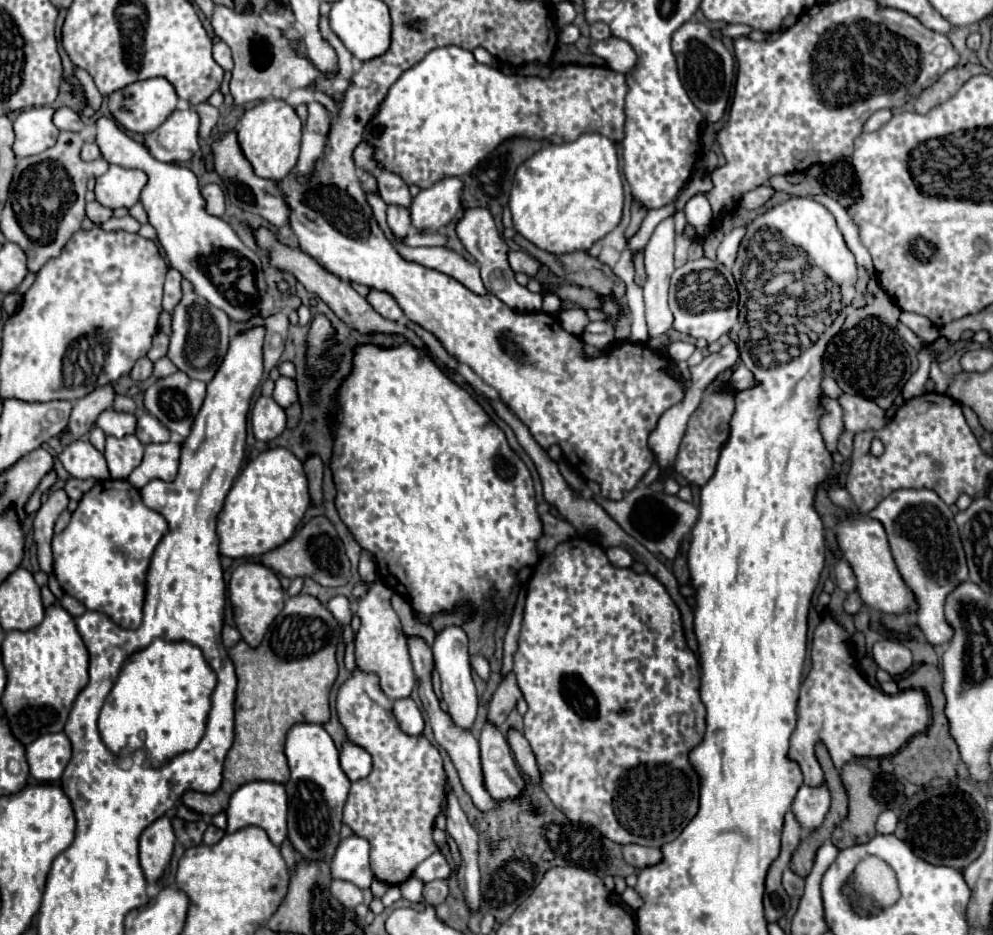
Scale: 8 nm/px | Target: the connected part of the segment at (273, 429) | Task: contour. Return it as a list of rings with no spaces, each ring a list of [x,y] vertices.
[[[259,397],[251,411],[253,435],[257,441],[269,441],[283,433],[287,423],[285,409],[271,397]]]

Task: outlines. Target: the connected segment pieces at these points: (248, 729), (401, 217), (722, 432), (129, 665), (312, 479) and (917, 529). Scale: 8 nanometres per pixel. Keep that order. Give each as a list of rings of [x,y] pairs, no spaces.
[[[297,595],[287,599],[259,647],[249,647],[241,639],[229,649],[237,673],[235,741],[225,757],[221,787],[211,795],[199,791],[183,793],[181,801],[185,807],[203,815],[217,815],[227,809],[231,793],[243,783],[289,781],[289,767],[283,753],[287,731],[301,721],[321,721],[325,725],[331,719],[329,693],[337,679],[335,649],[339,635],[339,623],[325,605],[311,595]]]
[[[387,205],[387,223],[397,237],[405,237],[411,227],[409,209],[401,205]]]
[[[719,391],[715,395],[705,395],[699,409],[691,415],[687,433],[683,437],[683,443],[675,459],[675,471],[683,475],[691,485],[703,487],[715,473],[719,451],[729,437],[729,419],[731,419],[733,409],[735,409],[733,391]]]
[[[155,639],[123,663],[99,715],[101,739],[117,759],[145,751],[153,769],[163,767],[173,757],[193,751],[205,735],[215,687],[217,675],[199,647],[187,641]]]
[[[311,455],[304,462],[304,470],[308,479],[309,493],[311,503],[319,505],[323,499],[323,489],[321,489],[321,481],[323,481],[323,463],[317,455]]]
[[[899,489],[899,491],[893,491],[889,497],[885,497],[867,517],[881,521],[885,527],[885,533],[887,533],[889,545],[891,545],[891,553],[893,553],[893,559],[899,567],[899,573],[901,573],[903,581],[909,585],[909,589],[915,593],[917,623],[919,623],[921,631],[925,633],[927,641],[931,645],[947,643],[951,639],[951,627],[947,625],[947,621],[943,621],[943,597],[947,597],[947,593],[951,593],[951,589],[955,589],[955,585],[959,585],[959,581],[965,581],[969,577],[965,553],[961,547],[961,539],[959,539],[951,509],[941,501],[941,497],[935,491]]]

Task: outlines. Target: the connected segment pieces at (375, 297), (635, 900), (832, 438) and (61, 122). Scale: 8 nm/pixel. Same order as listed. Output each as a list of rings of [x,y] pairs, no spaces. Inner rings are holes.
[[[371,289],[369,295],[367,295],[367,303],[383,317],[391,319],[391,321],[399,321],[403,317],[403,309],[397,305],[397,301],[385,293],[385,291],[379,291],[379,289]]]
[[[627,887],[627,889],[623,891],[621,899],[623,899],[631,909],[635,909],[635,911],[643,905],[643,899],[641,899],[641,897],[639,897],[639,893],[637,893],[635,889],[631,889],[631,887]]]
[[[825,397],[823,401],[823,407],[825,407],[825,417],[821,417],[819,421],[819,429],[821,429],[821,435],[825,439],[825,445],[837,445],[839,441],[839,431],[841,431],[841,413],[839,413],[839,403]]]
[[[57,107],[53,113],[53,125],[57,129],[65,129],[65,131],[81,131],[85,125],[79,117],[79,113],[75,113],[69,107]]]

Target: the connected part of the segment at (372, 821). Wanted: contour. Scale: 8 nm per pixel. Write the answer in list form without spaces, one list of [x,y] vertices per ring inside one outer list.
[[[353,671],[353,677],[339,689],[337,695],[337,713],[341,725],[347,731],[347,739],[367,749],[373,757],[373,771],[351,785],[345,809],[343,823],[353,829],[355,835],[365,837],[371,843],[371,869],[373,875],[389,885],[399,885],[407,877],[413,875],[413,869],[431,857],[437,851],[437,845],[431,837],[433,819],[441,811],[443,805],[443,789],[445,789],[445,771],[439,751],[423,737],[423,735],[407,735],[401,731],[393,711],[393,703],[385,697],[385,693],[377,685],[377,677],[373,673]]]

